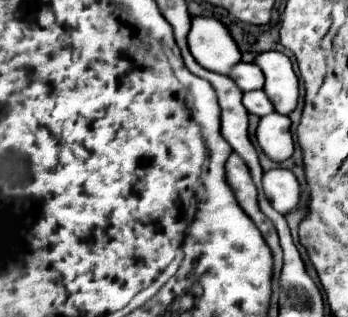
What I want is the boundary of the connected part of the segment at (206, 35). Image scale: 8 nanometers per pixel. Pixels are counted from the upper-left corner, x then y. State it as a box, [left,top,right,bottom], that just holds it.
[188,16,240,74]

